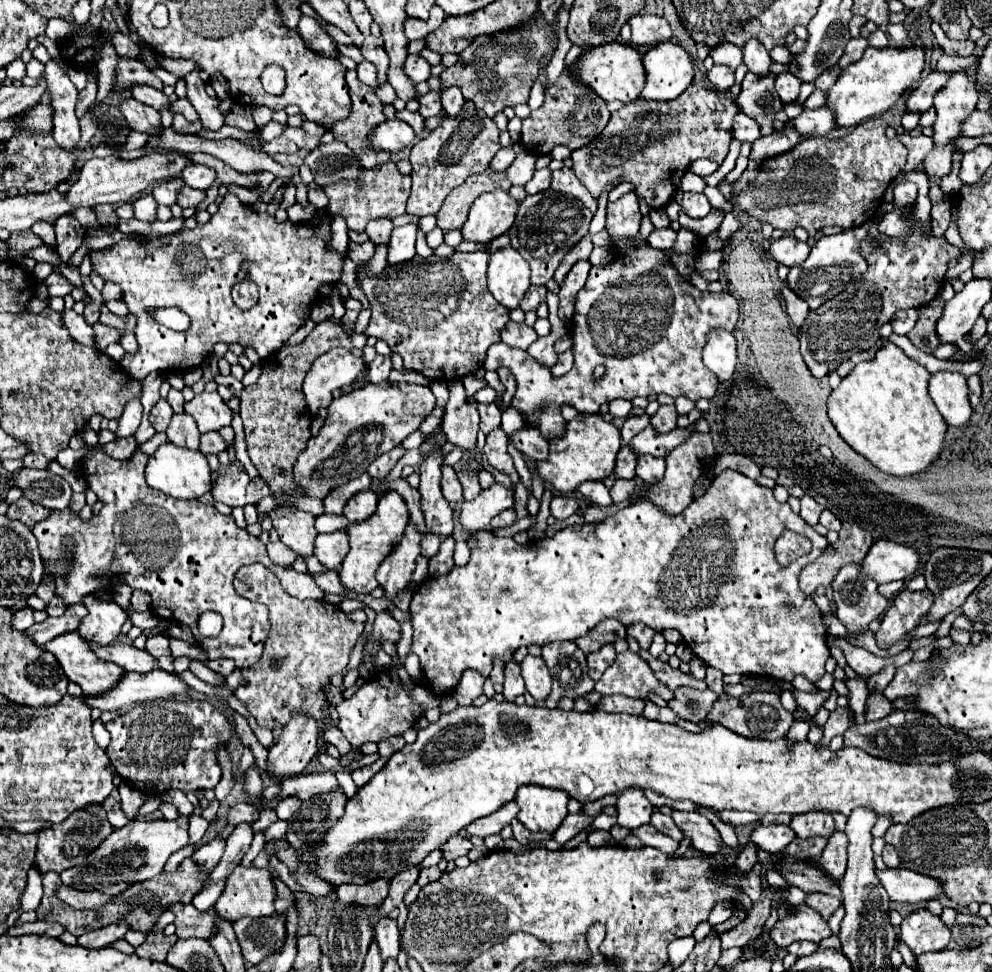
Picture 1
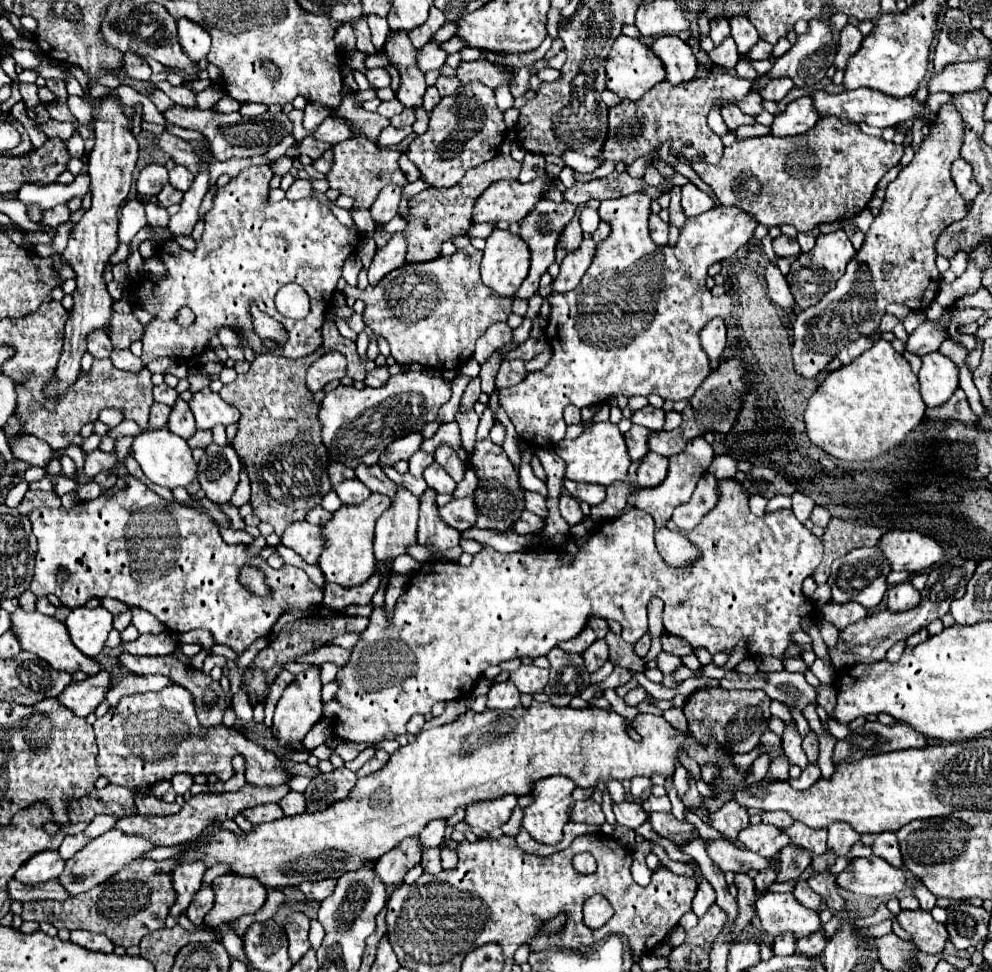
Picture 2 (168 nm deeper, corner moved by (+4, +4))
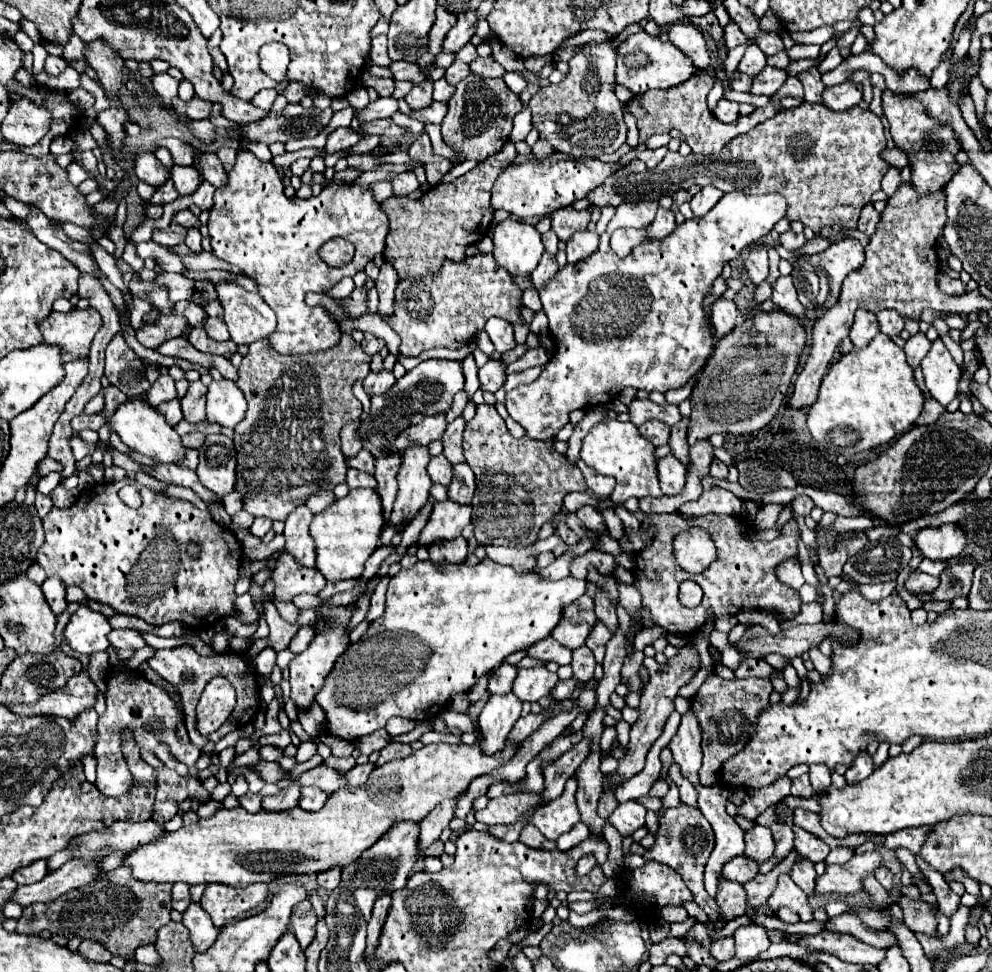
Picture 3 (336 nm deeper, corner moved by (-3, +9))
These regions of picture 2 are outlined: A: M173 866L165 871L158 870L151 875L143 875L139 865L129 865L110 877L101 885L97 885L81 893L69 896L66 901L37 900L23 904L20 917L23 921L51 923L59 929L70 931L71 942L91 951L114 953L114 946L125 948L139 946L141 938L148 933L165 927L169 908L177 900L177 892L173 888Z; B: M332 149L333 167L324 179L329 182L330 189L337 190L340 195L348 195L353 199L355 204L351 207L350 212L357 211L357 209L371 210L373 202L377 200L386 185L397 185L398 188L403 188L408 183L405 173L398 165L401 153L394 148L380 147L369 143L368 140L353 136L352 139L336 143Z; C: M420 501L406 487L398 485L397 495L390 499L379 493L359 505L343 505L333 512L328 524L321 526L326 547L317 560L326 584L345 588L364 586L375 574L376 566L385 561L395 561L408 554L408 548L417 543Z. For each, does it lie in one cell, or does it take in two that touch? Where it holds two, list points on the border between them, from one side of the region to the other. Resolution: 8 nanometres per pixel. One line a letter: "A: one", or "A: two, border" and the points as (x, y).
A: two, border (70, 932), (74, 929), (102, 932), (113, 946)
B: one
C: two, border (392, 500), (390, 505), (376, 519), (374, 526), (373, 559), (377, 564)

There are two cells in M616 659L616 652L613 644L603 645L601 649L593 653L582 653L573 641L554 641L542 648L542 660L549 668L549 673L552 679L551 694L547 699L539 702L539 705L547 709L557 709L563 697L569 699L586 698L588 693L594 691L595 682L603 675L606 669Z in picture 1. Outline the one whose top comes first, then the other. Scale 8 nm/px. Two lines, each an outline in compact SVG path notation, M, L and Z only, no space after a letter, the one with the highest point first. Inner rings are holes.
M554 641L543 646L542 660L549 668L552 690L539 705L557 709L563 697L576 700L594 691L595 682L588 675L586 655L573 641Z
M613 644L603 645L598 651L588 653L586 660L588 675L591 677L591 680L597 682L605 670L608 669L610 665L613 665L615 659L616 652Z

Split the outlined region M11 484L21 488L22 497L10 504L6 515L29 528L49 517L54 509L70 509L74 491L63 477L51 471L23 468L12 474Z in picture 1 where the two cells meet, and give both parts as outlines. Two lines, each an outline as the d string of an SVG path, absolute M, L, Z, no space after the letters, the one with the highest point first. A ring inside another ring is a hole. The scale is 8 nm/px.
M23 468L12 474L12 486L21 488L22 496L50 510L70 509L73 490L63 477L48 470Z
M20 497L18 501L10 504L6 515L10 519L21 521L22 524L32 528L39 521L45 520L51 514L50 509L41 504L30 501L28 497Z

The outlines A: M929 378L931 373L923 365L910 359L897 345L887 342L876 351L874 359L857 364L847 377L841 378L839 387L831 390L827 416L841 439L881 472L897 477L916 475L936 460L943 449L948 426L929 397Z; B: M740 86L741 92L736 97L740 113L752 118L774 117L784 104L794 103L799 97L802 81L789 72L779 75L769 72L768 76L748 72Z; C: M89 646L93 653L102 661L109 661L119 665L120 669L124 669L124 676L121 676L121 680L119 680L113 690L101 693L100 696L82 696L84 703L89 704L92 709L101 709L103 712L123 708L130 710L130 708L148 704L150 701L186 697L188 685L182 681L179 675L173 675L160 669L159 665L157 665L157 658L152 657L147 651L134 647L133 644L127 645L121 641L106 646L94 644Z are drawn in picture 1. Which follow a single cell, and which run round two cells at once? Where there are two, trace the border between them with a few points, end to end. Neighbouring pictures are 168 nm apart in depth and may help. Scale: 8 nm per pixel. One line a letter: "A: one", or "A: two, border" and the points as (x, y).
A: one
B: two, border (776, 75), (773, 88), (778, 98), (784, 103)
C: two, border (158, 668), (147, 672), (133, 670), (124, 672)

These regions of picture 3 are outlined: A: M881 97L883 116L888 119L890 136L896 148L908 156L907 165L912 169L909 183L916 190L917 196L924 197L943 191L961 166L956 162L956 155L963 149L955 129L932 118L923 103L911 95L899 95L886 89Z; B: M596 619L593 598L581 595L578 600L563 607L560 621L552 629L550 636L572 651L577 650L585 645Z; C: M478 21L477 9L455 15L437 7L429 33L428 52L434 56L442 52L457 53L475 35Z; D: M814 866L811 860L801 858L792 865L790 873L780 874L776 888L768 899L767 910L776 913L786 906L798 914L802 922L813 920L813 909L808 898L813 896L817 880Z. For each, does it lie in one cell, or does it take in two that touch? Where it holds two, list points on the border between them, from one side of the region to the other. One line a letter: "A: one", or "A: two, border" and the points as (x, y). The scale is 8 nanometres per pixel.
A: one
B: one
C: two, border (457, 15), (455, 23), (443, 39), (443, 51)
D: two, border (789, 873), (791, 879), (809, 896)

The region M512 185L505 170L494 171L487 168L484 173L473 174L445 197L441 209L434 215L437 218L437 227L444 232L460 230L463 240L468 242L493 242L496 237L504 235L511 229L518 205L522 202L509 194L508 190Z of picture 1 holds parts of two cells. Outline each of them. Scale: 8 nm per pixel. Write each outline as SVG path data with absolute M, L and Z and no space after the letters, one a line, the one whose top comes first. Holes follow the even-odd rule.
M487 168L484 173L473 174L445 197L441 209L434 215L437 227L444 232L460 230L479 195L496 189L509 190L512 185L505 170L494 171Z
M496 189L479 195L460 229L463 240L490 243L504 235L511 229L521 202L508 190Z

